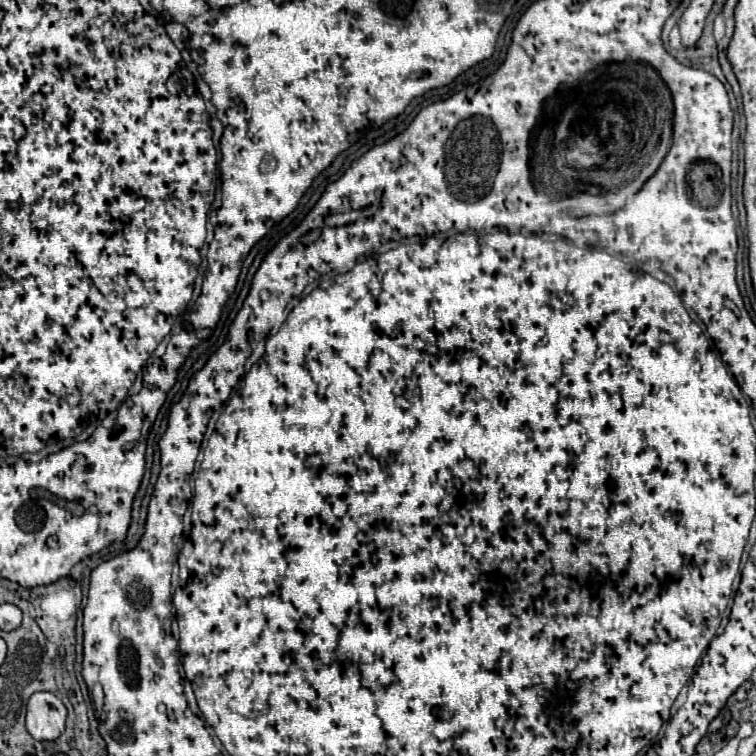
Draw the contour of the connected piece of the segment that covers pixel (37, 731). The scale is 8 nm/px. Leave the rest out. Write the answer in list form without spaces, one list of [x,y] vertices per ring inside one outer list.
[[[36,692],[26,706],[26,730],[34,740],[56,740],[64,732],[66,706],[52,692]]]

